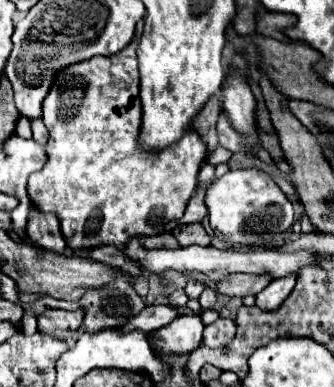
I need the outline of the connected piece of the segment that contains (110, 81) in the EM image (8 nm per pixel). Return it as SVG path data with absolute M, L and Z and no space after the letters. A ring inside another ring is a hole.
M125 46L123 52L113 56L93 56L69 66L67 72L55 76L49 90L51 92L47 92L43 100L43 122L49 130L47 164L43 170L29 176L29 196L39 210L55 212L59 216L61 232L69 248L93 248L103 244L123 246L131 236L159 234L167 220L179 220L183 216L187 202L197 188L197 176L207 158L207 144L195 130L187 130L179 142L161 152L141 150L141 102L135 46ZM115 60L121 60L121 66L115 66Z

